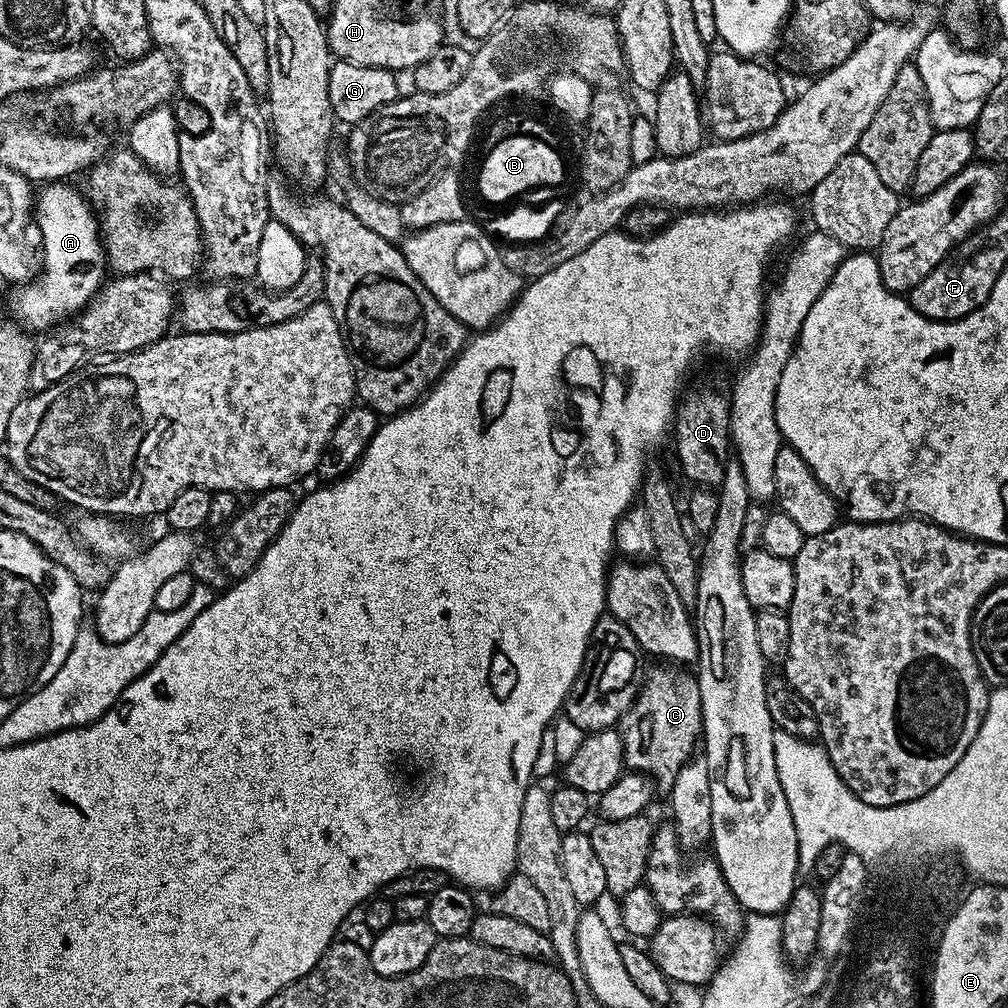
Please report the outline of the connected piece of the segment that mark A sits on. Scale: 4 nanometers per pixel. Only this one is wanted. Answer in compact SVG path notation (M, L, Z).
M64 188L57 194L56 217L44 232L42 271L34 282L17 287L12 296L11 319L19 327L44 334L63 325L69 318L81 313L105 283L106 257L102 233L97 213L89 208L72 188Z

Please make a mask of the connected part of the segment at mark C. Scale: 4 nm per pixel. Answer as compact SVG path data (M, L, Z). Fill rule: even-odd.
M672 670L664 676L668 684L648 684L641 687L640 694L632 704L632 709L620 719L618 731L624 743L624 763L633 773L643 773L651 779L657 793L671 793L678 770L686 766L697 755L702 740L704 719L702 718L702 698L700 682L688 670Z

